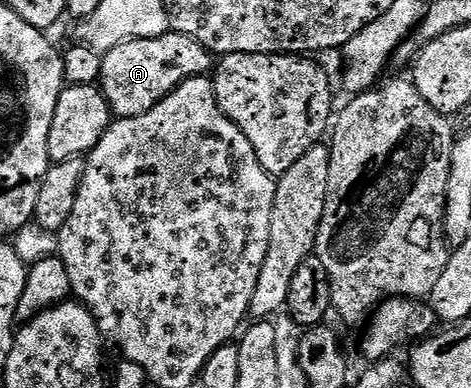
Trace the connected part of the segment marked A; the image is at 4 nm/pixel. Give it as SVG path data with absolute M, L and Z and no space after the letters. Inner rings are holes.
M168 30L157 38L126 40L113 50L102 53L101 74L97 87L105 94L112 113L118 119L137 118L174 88L194 76L207 76L213 68L213 54L193 38Z

